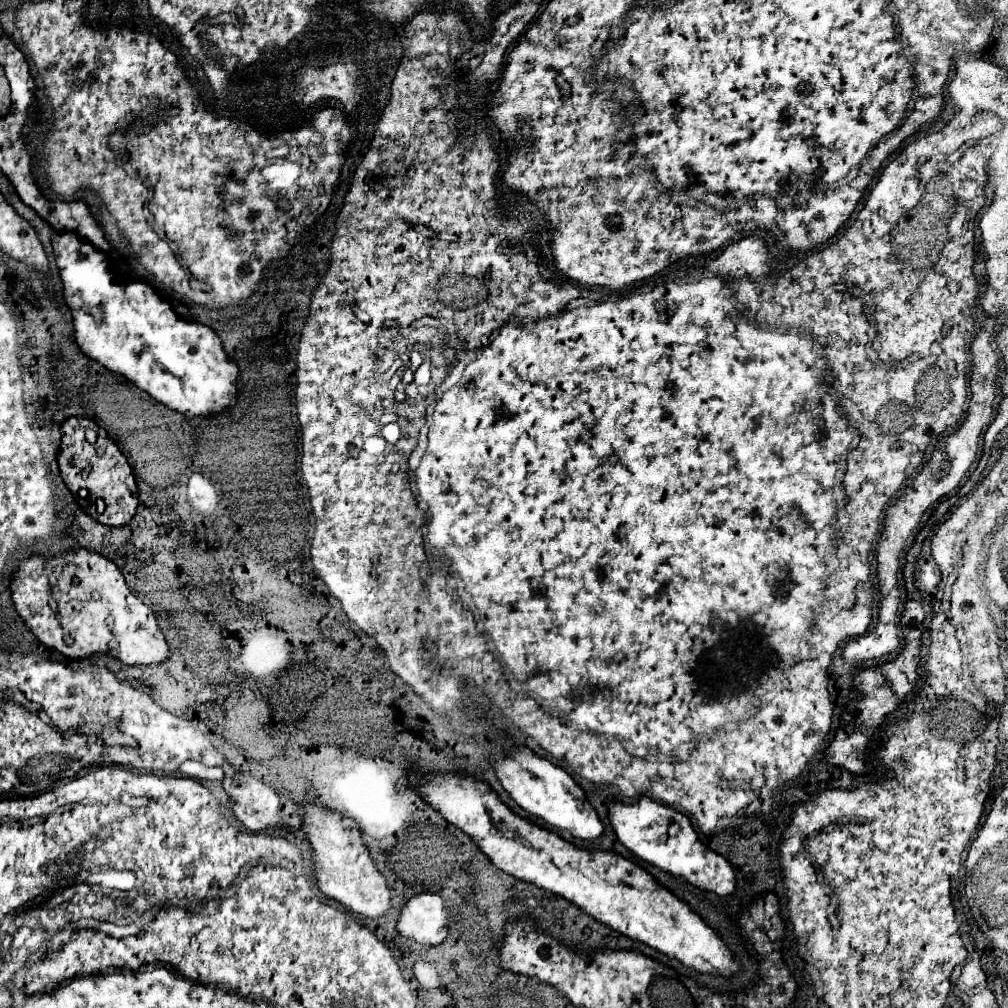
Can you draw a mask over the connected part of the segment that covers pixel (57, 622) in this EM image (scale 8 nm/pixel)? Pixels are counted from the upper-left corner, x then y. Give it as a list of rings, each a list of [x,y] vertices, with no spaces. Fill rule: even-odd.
[[[80,549],[56,559],[30,557],[12,579],[12,599],[28,629],[48,647],[70,659],[110,653],[126,665],[168,661],[170,645],[152,609],[130,593],[118,567],[106,557]]]

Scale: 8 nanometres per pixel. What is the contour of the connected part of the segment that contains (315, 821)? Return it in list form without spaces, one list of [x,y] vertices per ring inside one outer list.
[[[310,805],[306,809],[304,831],[314,849],[316,879],[324,895],[336,899],[348,911],[368,917],[368,919],[380,919],[388,913],[388,909],[392,909],[390,887],[386,885],[386,879],[376,869],[372,855],[362,841],[356,821],[342,817],[338,813],[332,813],[324,807]]]

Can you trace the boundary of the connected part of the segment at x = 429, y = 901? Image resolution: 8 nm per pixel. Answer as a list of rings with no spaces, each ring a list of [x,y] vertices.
[[[422,893],[412,897],[402,907],[398,931],[422,945],[440,945],[450,933],[444,899],[436,893]]]

